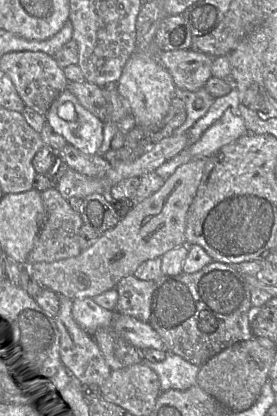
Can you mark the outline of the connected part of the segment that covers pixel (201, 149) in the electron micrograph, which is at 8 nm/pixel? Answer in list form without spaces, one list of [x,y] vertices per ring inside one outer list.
[[[226,110],[198,141],[187,147],[190,158],[207,159],[246,133],[248,130],[240,113],[234,114],[231,110]]]

